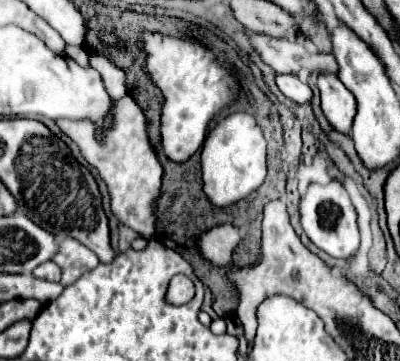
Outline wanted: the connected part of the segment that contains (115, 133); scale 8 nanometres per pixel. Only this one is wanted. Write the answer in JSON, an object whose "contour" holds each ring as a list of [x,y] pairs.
{"contour":[[[126,94],[118,102],[114,102],[112,110],[112,124],[102,140],[98,138],[98,126],[92,120],[56,120],[56,126],[76,142],[80,148],[80,154],[88,160],[90,166],[94,166],[100,174],[100,178],[108,186],[110,194],[110,208],[112,214],[118,218],[120,224],[130,226],[132,230],[140,232],[144,238],[150,238],[154,234],[154,200],[158,198],[160,184],[162,184],[162,164],[158,162],[146,134],[146,118],[142,114],[142,108]]]}

